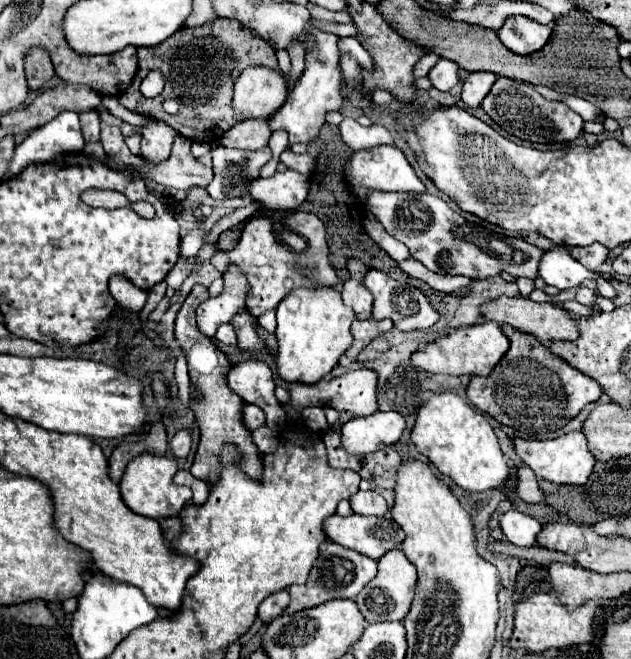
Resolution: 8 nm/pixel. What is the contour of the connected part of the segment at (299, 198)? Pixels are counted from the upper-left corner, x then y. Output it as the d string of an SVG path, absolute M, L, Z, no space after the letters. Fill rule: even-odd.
M295 170L275 172L275 176L271 178L257 178L249 184L251 200L259 202L261 210L277 214L297 210L305 202L307 190L309 190L307 176Z

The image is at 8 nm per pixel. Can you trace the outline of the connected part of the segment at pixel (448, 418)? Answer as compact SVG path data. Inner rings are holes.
M435 394L431 396L431 400L427 400L427 404L423 404L423 408L417 410L415 426L411 430L411 442L437 466L441 474L449 476L463 490L493 490L499 488L509 476L507 460L499 448L491 424L485 420L483 414L479 414L457 394Z

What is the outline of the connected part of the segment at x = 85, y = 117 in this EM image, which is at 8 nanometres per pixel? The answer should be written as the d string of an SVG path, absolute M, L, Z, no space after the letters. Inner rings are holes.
M83 112L79 114L81 120L81 130L85 142L99 142L99 114L93 112Z

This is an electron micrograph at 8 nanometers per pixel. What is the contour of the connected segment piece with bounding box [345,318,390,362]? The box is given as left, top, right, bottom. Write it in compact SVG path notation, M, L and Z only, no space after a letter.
M369 318L369 320L355 320L353 326L351 326L351 332L353 332L353 338L355 338L355 340L353 340L353 346L345 352L347 358L349 358L351 362L355 362L357 354L359 354L373 338L377 338L379 334L389 330L390 322L388 322L387 326L377 326L377 320L373 320L373 318Z

